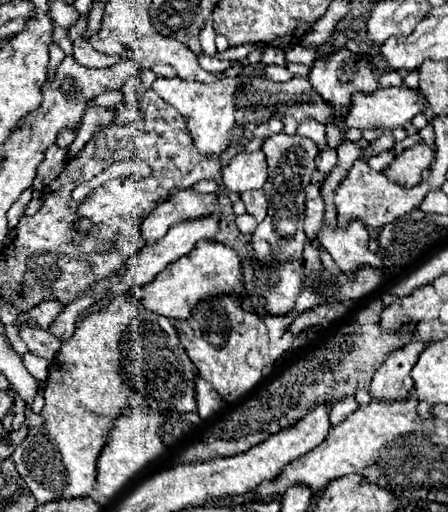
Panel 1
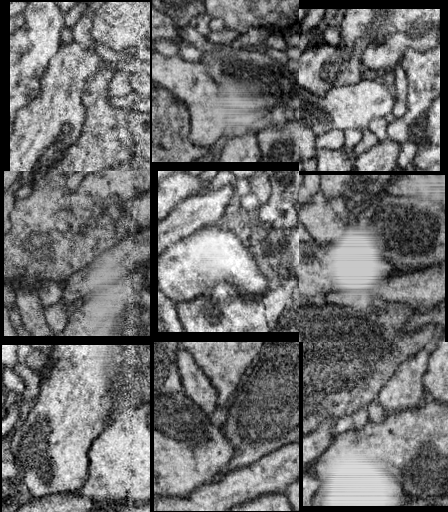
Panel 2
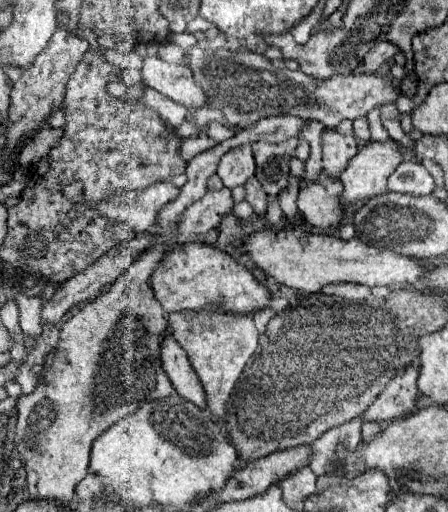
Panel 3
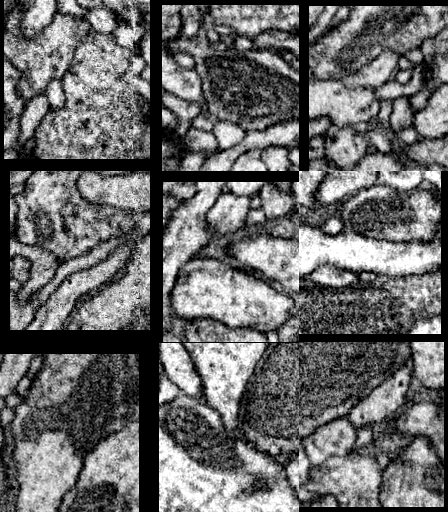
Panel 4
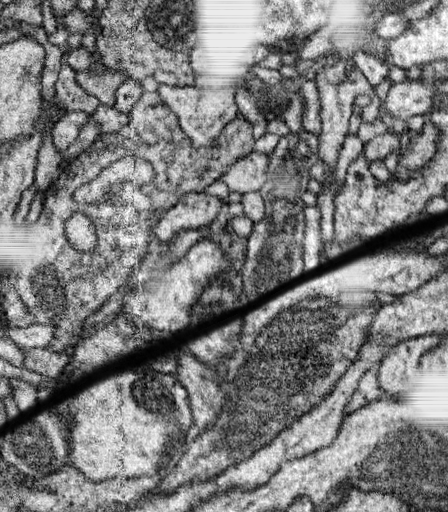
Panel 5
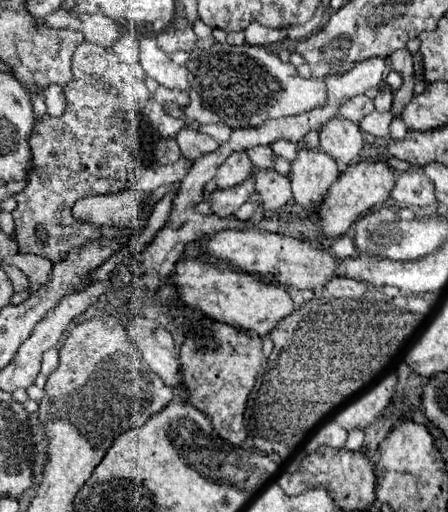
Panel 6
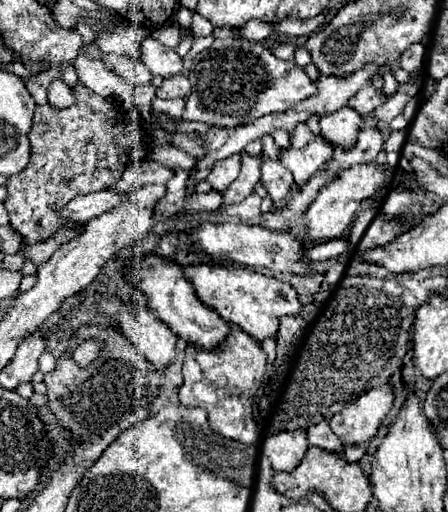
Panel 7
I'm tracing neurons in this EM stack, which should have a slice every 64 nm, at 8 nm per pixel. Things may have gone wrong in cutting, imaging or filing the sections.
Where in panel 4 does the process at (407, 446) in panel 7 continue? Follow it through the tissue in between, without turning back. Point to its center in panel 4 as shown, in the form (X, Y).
(418, 495)

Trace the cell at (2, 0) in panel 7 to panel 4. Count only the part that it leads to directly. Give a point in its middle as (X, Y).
(47, 56)

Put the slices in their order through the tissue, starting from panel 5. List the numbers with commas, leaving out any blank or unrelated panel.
5, 1, 2, 3, 4, 6, 7

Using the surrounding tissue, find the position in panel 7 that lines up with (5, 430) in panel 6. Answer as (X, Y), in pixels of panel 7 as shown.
(5, 427)

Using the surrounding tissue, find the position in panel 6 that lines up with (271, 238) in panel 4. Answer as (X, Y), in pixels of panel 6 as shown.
(265, 235)

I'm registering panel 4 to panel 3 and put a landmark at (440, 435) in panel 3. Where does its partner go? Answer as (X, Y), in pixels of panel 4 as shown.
(435, 429)

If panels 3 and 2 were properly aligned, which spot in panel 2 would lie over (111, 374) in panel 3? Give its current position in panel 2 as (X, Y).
(113, 377)

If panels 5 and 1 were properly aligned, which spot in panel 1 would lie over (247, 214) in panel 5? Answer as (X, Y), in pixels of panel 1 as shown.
(249, 215)

